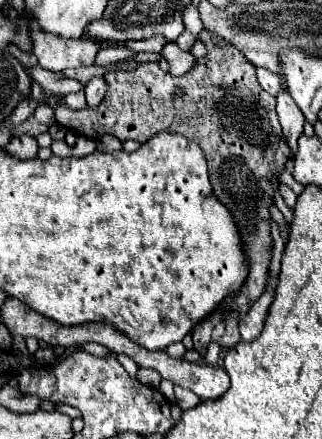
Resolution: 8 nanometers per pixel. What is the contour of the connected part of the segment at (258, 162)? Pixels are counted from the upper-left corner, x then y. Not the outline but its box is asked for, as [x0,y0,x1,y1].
[54,30,290,356]

